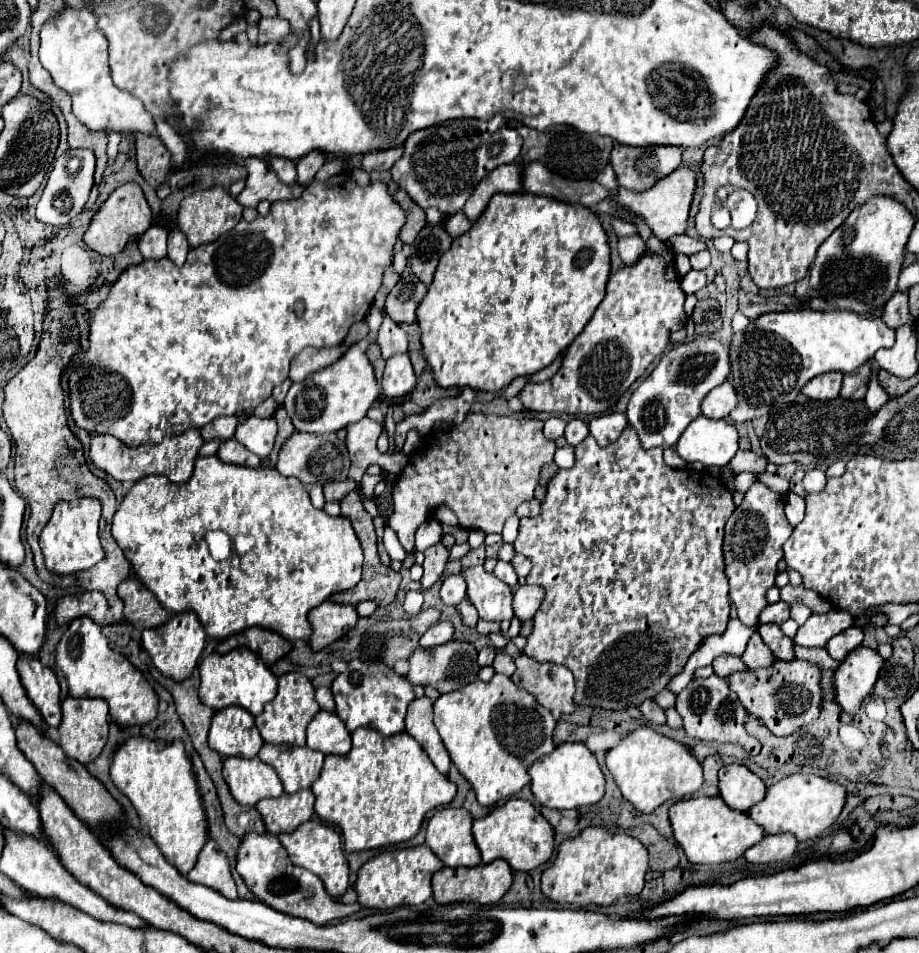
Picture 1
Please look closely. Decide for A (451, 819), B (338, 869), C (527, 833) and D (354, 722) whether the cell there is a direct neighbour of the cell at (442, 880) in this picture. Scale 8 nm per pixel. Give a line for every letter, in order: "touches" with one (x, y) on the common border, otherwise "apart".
A: touches (462, 866)
B: apart
C: touches (502, 859)
D: apart

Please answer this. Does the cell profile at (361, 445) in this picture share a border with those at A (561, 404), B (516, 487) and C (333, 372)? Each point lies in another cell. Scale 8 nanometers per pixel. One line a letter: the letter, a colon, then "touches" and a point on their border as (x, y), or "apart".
A: apart
B: touches (404, 466)
C: touches (355, 421)

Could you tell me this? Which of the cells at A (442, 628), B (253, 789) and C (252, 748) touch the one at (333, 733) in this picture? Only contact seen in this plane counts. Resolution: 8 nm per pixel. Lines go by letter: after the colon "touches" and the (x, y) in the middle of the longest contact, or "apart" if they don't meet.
A: apart
B: apart
C: apart

